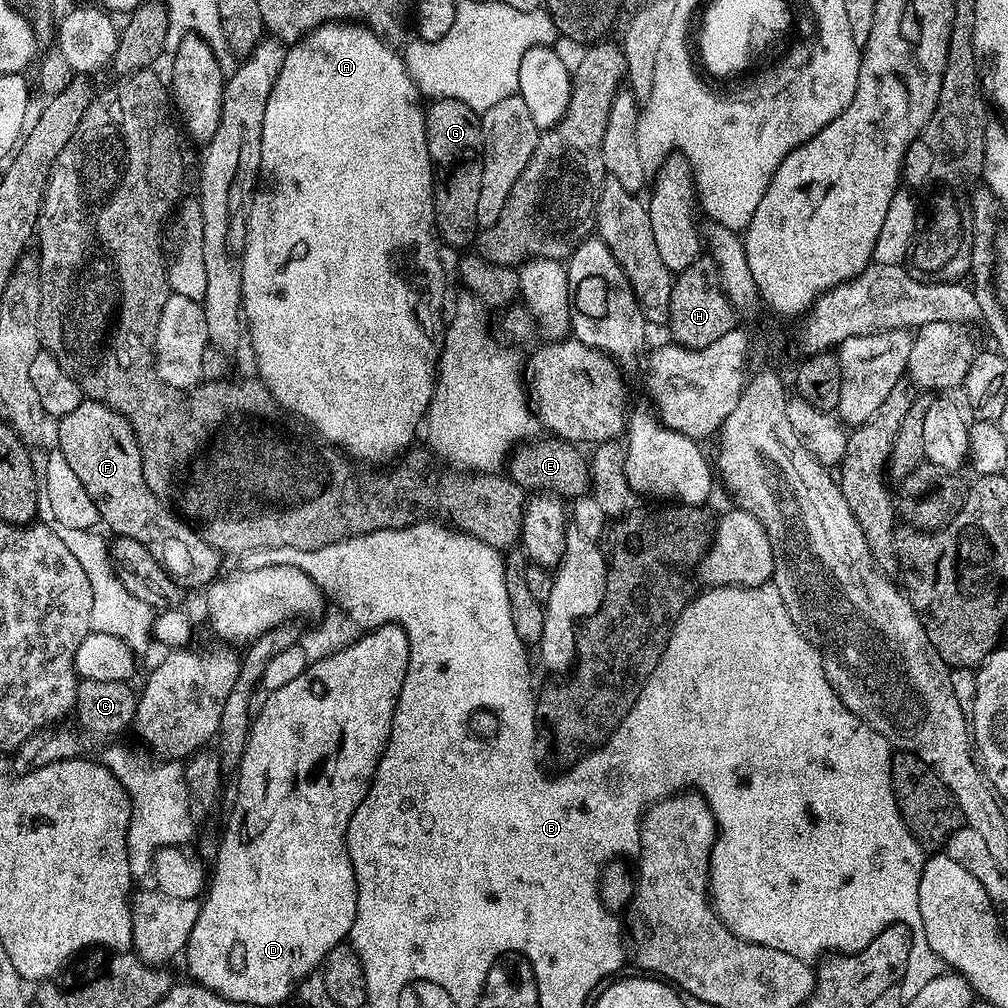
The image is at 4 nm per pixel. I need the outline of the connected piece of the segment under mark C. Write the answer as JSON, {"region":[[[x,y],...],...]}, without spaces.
{"region":[[[80,680],[76,686],[76,706],[74,709],[74,725],[65,723],[63,726],[53,726],[36,732],[26,738],[15,749],[11,771],[16,774],[33,772],[47,764],[59,760],[74,760],[84,758],[95,746],[96,740],[111,741],[119,732],[124,732],[133,727],[136,719],[137,689],[131,688],[131,683],[115,680],[114,682],[94,682],[93,680]]]}

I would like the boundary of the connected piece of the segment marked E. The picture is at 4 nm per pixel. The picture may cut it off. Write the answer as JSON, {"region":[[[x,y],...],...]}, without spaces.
{"region":[[[533,438],[513,448],[506,461],[506,475],[529,493],[550,492],[561,498],[575,498],[589,495],[592,486],[590,460],[579,447],[570,440]]]}

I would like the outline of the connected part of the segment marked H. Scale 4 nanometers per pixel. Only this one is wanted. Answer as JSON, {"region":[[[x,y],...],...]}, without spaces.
{"region":[[[701,254],[686,270],[675,273],[670,294],[670,314],[668,315],[668,332],[671,343],[684,348],[701,348],[718,342],[722,334],[730,334],[737,327],[737,309],[732,307],[728,295],[720,281],[720,271],[712,257]]]}

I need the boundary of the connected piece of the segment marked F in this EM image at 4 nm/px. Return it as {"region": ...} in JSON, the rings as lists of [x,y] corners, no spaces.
{"region":[[[84,398],[81,399],[80,405],[76,409],[70,410],[70,414],[59,417],[57,424],[60,425],[56,428],[55,447],[62,454],[62,458],[66,458],[66,462],[70,462],[70,470],[74,470],[74,474],[78,474],[78,482],[82,482],[82,486],[86,490],[86,494],[90,494],[94,506],[98,506],[101,521],[105,525],[108,523],[117,537],[132,538],[136,542],[140,542],[142,546],[146,546],[150,554],[164,565],[165,571],[185,589],[203,589],[221,575],[221,553],[217,552],[215,548],[211,548],[191,524],[180,519],[173,509],[155,496],[150,490],[150,486],[146,484],[146,478],[142,474],[140,447],[136,441],[132,423],[121,412],[115,412],[110,406],[97,400]]]}

